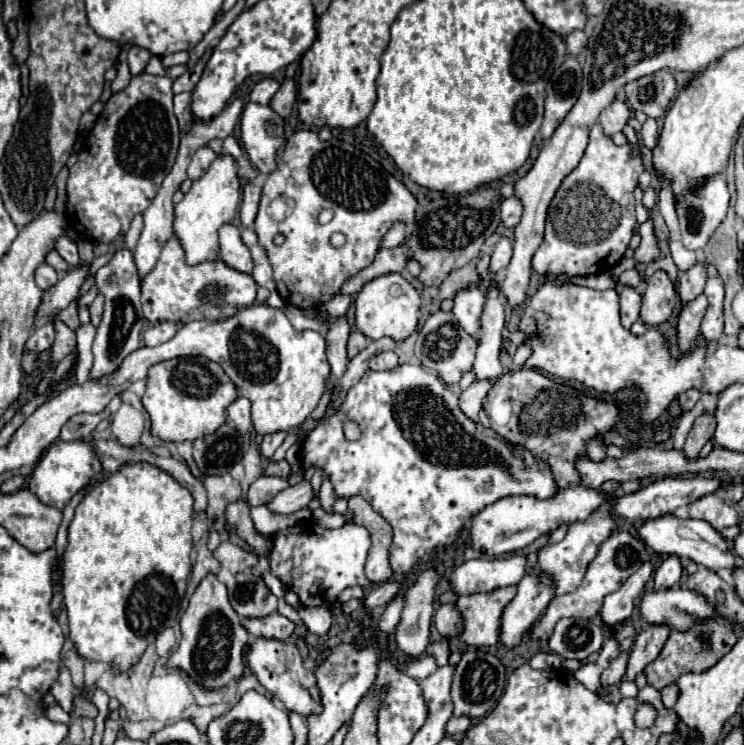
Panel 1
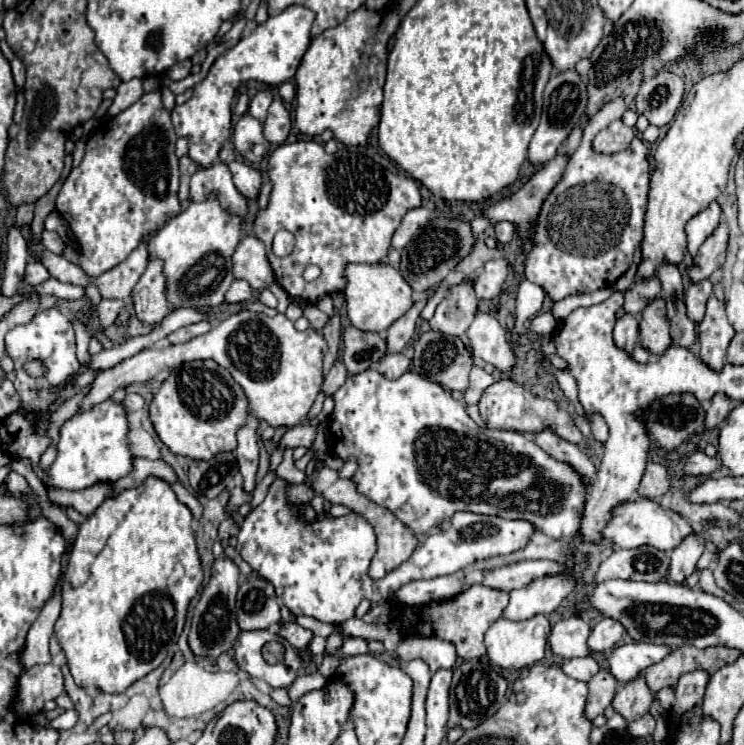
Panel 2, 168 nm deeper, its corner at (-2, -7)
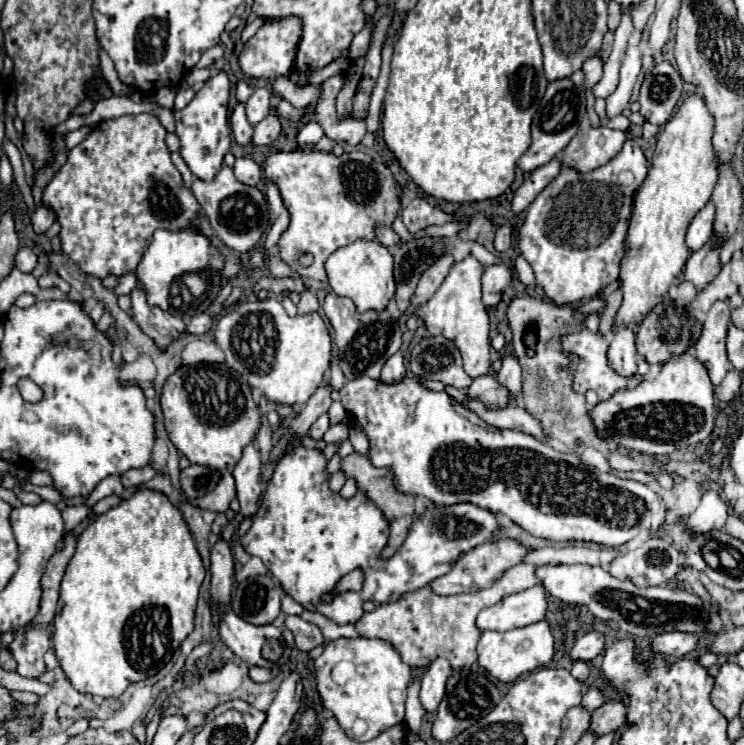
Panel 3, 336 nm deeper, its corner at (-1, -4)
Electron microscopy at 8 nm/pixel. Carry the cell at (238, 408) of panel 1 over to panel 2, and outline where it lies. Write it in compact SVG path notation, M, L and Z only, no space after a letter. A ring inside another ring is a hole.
M243 425L237 431L237 461L239 469L245 477L245 491L255 489L255 473L257 473L257 459L259 459L259 447L257 447L257 433L251 425Z

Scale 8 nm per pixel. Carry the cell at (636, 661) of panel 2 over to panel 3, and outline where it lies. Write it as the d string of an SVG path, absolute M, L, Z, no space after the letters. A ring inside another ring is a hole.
M664 632L654 638L654 652L672 658L684 658L698 646L700 634L690 632Z

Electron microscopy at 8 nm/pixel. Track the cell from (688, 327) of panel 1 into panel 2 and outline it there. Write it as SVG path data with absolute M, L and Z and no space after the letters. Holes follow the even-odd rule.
M705 279L701 283L691 283L685 291L685 305L687 305L687 317L695 323L701 323L705 317L707 299L711 297L711 281Z

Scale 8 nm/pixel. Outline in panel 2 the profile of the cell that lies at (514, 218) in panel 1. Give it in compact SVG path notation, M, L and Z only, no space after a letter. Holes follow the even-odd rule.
M499 221L495 223L495 237L499 243L509 243L515 235L515 225L511 221Z

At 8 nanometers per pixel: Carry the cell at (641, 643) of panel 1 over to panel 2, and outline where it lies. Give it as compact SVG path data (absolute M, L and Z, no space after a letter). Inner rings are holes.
M639 673L635 679L627 681L625 687L619 687L611 705L623 717L627 717L629 721L635 721L649 711L651 703L653 703L653 695L649 695L649 687L645 683L645 677Z

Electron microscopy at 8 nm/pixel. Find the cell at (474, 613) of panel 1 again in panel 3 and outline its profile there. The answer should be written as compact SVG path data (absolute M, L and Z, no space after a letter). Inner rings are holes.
M518 564L516 568L510 568L508 572L504 572L504 576L492 584L490 588L472 592L472 594L456 594L456 596L438 596L432 592L430 586L416 590L408 596L402 596L398 602L390 602L390 604L380 604L374 612L364 612L364 616L354 624L354 628L358 630L360 636L366 638L382 638L386 642L390 642L402 656L402 660L406 664L410 664L412 668L426 668L432 660L436 660L438 656L444 656L450 660L452 668L466 668L472 666L476 662L476 646L480 640L480 630L476 628L476 616L482 608L492 606L496 602L500 602L504 596L528 590L532 586L542 586L542 580L536 576L536 564Z

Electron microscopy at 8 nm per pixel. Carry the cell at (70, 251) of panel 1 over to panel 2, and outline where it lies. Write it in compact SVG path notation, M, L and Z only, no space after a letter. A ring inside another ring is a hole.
M43 231L43 245L47 251L55 253L55 255L63 255L63 249L65 249L65 241L57 235L57 233L49 233L49 231Z

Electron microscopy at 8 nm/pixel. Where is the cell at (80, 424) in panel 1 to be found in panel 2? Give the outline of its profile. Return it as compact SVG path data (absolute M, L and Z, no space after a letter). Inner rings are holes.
M128 393L123 402L123 405L126 410L127 415L129 415L131 412L133 412L139 408L143 408L145 405L145 401L144 401L143 397L141 397L138 394Z

